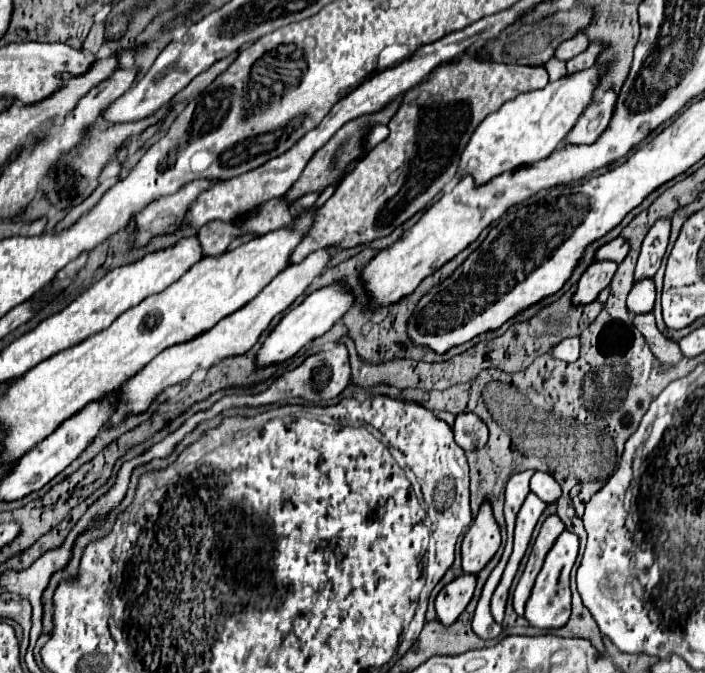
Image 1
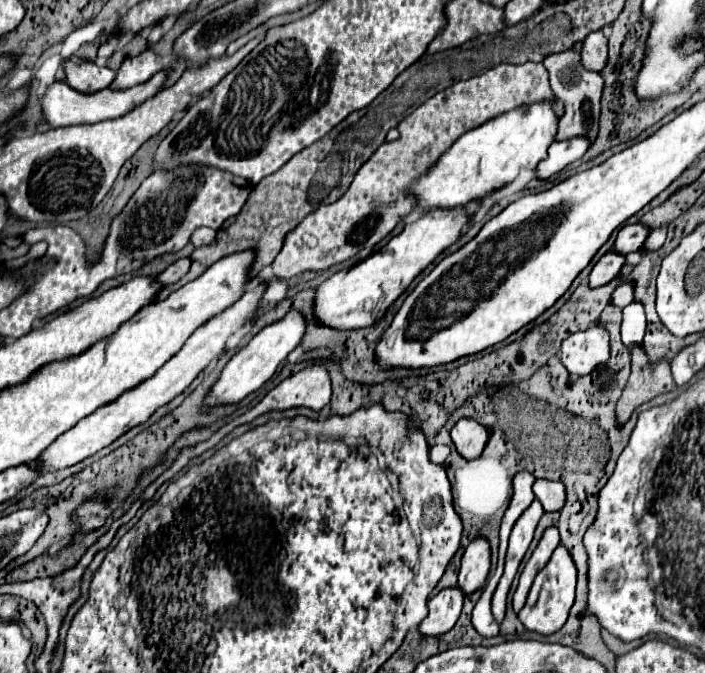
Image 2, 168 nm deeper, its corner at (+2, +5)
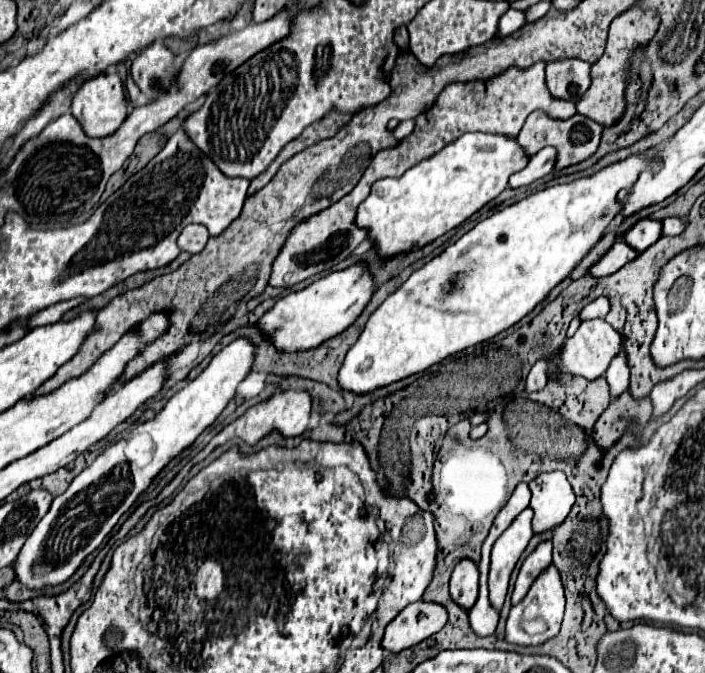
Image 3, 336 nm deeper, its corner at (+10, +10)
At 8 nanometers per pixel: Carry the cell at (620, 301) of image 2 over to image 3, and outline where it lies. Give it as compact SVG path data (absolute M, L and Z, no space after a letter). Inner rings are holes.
M606 296L592 300L590 304L584 306L584 310L580 312L582 320L592 320L592 318L604 318L610 312L610 300Z

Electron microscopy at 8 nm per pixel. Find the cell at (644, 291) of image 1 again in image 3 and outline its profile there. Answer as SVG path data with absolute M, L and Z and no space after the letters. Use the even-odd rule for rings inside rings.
M622 336L622 342L620 342L620 352L612 358L612 362L606 370L606 380L610 384L612 396L618 396L628 388L630 366L628 366L628 358L626 358L626 352L624 352L624 336Z

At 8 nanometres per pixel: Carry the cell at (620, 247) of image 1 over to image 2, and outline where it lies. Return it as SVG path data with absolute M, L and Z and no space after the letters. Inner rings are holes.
M636 223L636 225L624 225L618 233L618 239L616 239L616 245L614 249L620 251L620 253L632 253L632 251L640 251L646 243L646 237L648 237L650 229L644 225L644 223Z

